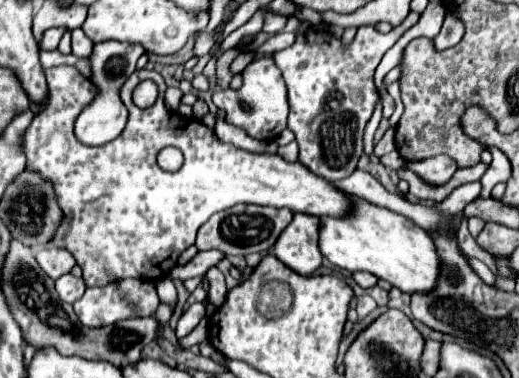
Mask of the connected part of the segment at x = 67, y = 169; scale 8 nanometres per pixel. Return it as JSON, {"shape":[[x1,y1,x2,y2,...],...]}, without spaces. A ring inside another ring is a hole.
{"shape":[[56,66,46,70,46,80,50,88,50,100,46,108,36,114,30,128,24,136,24,150,26,150,26,168,38,170,44,178,54,182,58,202,64,212,62,226,56,232,54,244,64,246,72,252,76,262,84,272,86,286,106,286,114,280,122,278,142,278,142,280,158,280,166,278,170,268,176,264,178,256,194,244,198,228,220,210,228,210,236,204,260,204,260,206,274,206,274,208,290,208,292,212,304,212,312,216,332,216,344,218,350,214,354,202,350,194,338,190,330,180,314,174,302,162,286,162,278,154,252,154,240,150,232,144,224,144,216,138,212,130,208,130,202,122,194,118,182,118,176,112,166,112,164,106,164,92,166,84,164,78,154,70,136,70,122,86,122,98,126,98,126,108,130,112,128,124,124,132,108,142,106,146,84,146,74,136,74,120,76,114,94,98,96,88,94,84,84,78,74,66],[142,80,154,80,160,88,158,100,150,108,138,108,132,102,134,84],[176,146,184,154,184,164,178,172,166,172,158,166,156,156,162,148]]}

